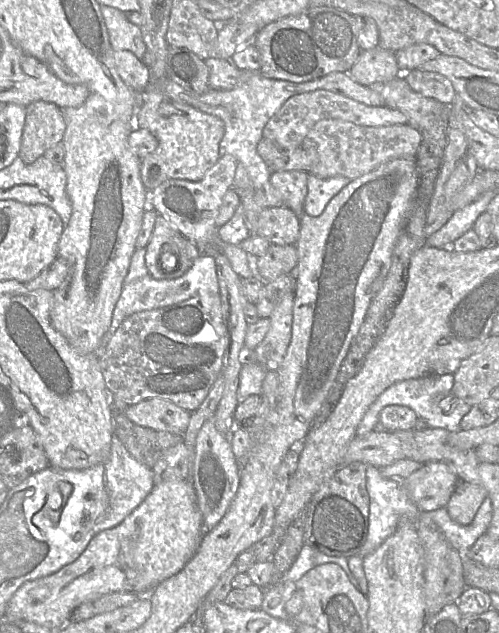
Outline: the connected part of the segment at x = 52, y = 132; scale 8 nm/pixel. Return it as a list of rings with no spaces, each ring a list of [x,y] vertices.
[[[36,101],[26,107],[26,118],[18,156],[26,164],[60,143],[66,129],[62,110],[53,103]]]

